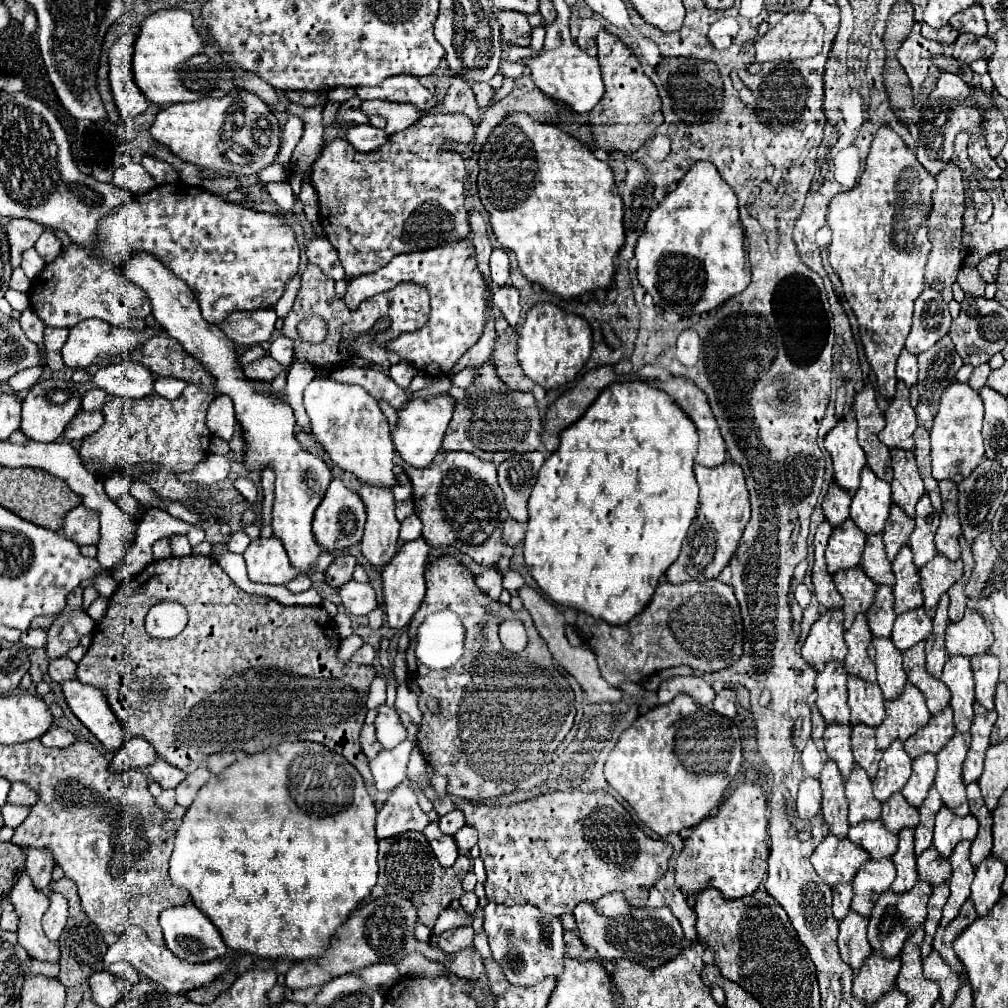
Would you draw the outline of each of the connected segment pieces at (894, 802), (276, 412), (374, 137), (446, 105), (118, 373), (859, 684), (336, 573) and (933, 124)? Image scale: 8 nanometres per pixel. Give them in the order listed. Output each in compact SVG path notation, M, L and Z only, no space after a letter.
M895 792L883 802L881 822L891 832L899 832L905 826L917 826L919 824L919 810L915 806L907 804L907 800L903 798L901 792Z
M135 252L129 260L125 274L129 280L145 290L151 300L153 316L165 332L175 338L191 356L195 356L217 380L217 388L221 394L229 396L235 404L235 416L243 426L243 436L247 442L245 466L249 470L261 470L265 466L275 468L275 504L273 504L273 536L279 538L289 554L291 564L301 572L309 574L315 570L317 558L321 554L321 546L315 542L311 532L313 514L323 500L325 488L331 482L329 464L303 450L295 440L295 416L291 406L279 402L273 396L255 392L237 362L237 346L215 326L203 320L199 304L189 290L189 286L179 280L165 264L159 262L157 256L149 252Z
M349 124L345 128L345 140L359 152L371 152L387 140L387 134L385 130L375 128L371 124Z
M451 76L449 92L443 98L443 102L437 106L437 110L443 110L443 112L463 112L473 122L479 122L479 116L477 116L479 106L477 106L477 102L473 98L471 86L467 86L463 76Z
M121 362L109 364L97 370L93 382L111 396L125 396L125 398L143 398L153 392L155 376L147 372L143 364L137 362Z
M849 676L849 708L851 708L851 724L867 724L877 726L885 718L885 698L877 682L859 680L857 676Z
M343 554L343 556L335 558L335 562L327 570L327 582L335 588L343 586L345 582L349 582L353 578L355 566L357 566L357 560L351 554Z
M941 72L939 82L935 86L935 90L929 94L923 110L921 110L921 122L919 122L919 146L917 146L917 160L929 170L931 176L935 176L939 170L943 170L945 162L951 160L953 154L953 142L955 136L965 130L971 136L971 150L975 150L975 172L981 178L987 180L997 180L1001 176L1001 168L999 164L991 158L987 146L985 146L985 138L983 132L979 130L979 124L983 122L983 116L979 116L979 112L971 106L971 92L969 86L957 76L957 74L949 74L949 72Z

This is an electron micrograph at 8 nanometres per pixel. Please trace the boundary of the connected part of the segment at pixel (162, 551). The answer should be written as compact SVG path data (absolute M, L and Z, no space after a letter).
M163 538L163 540L157 540L153 544L153 560L163 560L163 558L169 558L171 556L171 548L169 548L169 542Z

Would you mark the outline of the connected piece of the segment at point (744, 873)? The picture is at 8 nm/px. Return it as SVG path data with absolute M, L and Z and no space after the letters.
M741 784L733 790L733 794L719 806L717 814L705 818L699 826L693 828L691 836L685 840L683 852L675 862L675 884L687 896L697 896L707 888L717 888L727 900L737 900L749 896L759 888L767 874L767 802L759 786L755 784Z

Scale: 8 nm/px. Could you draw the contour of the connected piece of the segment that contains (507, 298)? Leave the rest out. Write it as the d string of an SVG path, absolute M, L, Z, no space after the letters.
M505 286L505 288L495 288L493 292L493 302L495 306L503 312L505 320L515 326L519 322L519 312L521 312L521 306L519 306L519 292L515 292L513 286Z

